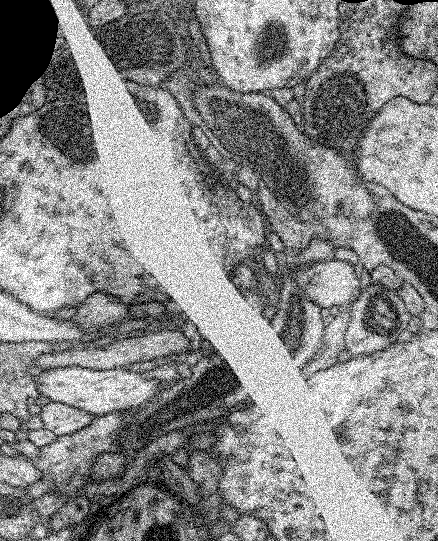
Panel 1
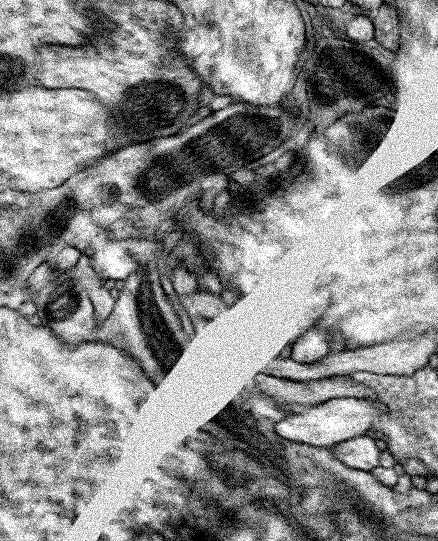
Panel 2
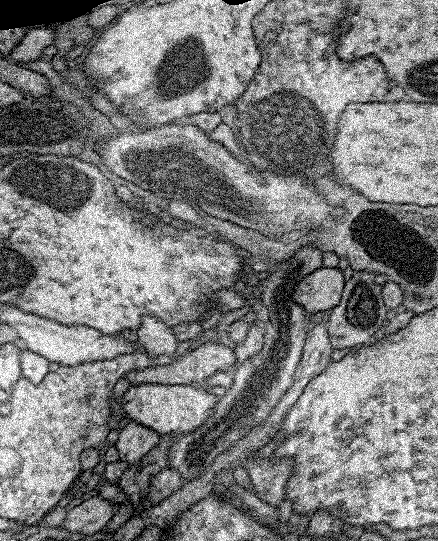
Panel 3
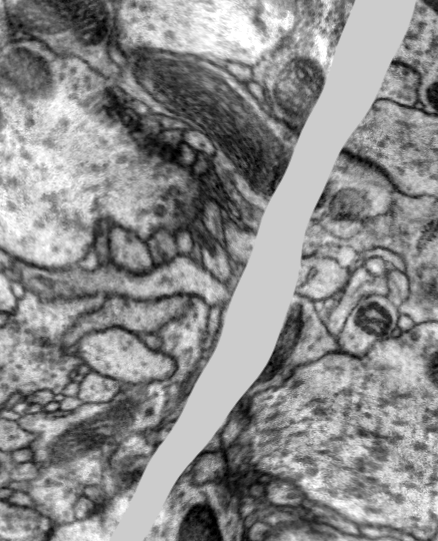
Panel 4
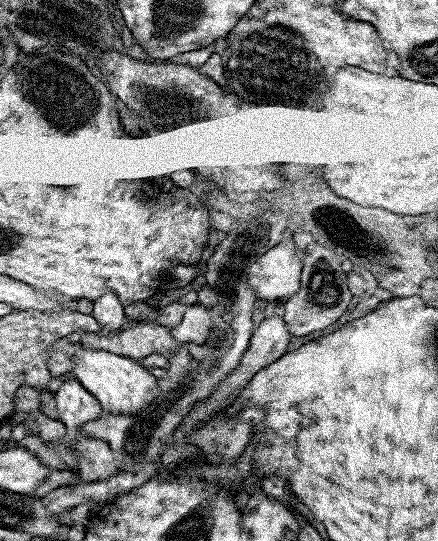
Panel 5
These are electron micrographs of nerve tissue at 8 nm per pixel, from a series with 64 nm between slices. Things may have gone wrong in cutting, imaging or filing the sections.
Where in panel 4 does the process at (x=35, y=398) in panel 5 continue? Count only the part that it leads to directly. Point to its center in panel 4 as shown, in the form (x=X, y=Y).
(x=42, y=397)

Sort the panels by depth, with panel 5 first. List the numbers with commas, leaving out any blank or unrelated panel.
5, 3, 1, 2, 4

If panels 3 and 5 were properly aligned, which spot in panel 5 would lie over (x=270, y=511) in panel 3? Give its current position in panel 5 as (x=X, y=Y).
(x=223, y=475)

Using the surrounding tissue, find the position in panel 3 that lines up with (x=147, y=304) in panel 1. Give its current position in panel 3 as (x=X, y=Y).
(x=181, y=321)

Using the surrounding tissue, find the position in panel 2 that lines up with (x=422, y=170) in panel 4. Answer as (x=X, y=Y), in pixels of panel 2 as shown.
(x=41, y=158)

